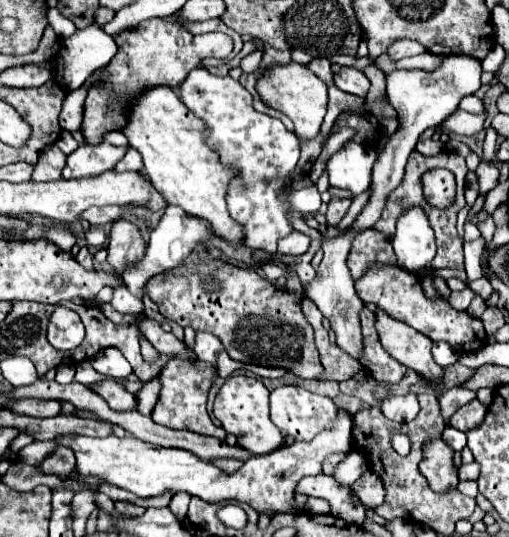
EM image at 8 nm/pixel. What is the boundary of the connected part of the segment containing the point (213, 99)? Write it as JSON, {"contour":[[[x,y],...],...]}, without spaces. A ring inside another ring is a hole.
{"contour":[[[196,67],[176,87],[176,93],[182,103],[204,121],[204,141],[220,155],[220,163],[236,171],[230,179],[226,201],[230,217],[242,227],[244,245],[276,253],[278,239],[294,231],[292,215],[318,211],[322,203],[316,187],[300,193],[292,189],[290,175],[300,159],[298,137],[288,131],[280,119],[256,111],[248,89],[232,77],[218,77],[204,67]]]}

